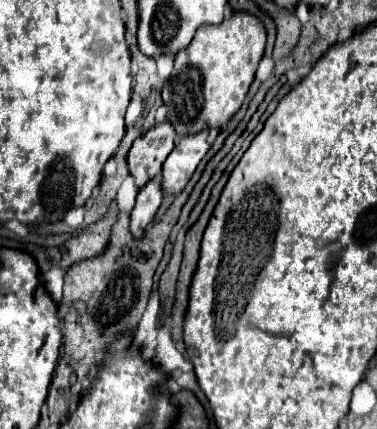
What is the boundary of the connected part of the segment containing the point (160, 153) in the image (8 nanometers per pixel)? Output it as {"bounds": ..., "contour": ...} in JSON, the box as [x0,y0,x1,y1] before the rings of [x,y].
{"bounds":[127,120,175,188],"contour":[[[163,120],[133,142],[127,162],[131,174],[137,178],[139,188],[143,188],[151,178],[157,178],[161,174],[161,166],[173,150],[173,140],[175,128],[171,128],[171,124]]]}

